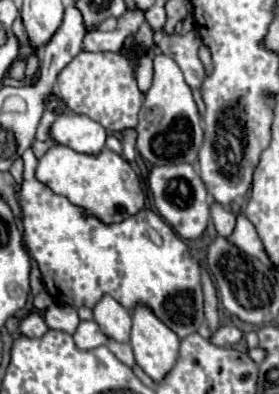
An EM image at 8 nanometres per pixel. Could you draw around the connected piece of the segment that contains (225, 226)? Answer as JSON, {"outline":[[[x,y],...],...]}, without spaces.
{"outline":[[[216,201],[210,205],[210,217],[212,217],[212,223],[218,231],[218,235],[224,235],[228,237],[232,231],[234,231],[234,223],[236,223],[236,217],[234,213],[224,207],[224,205],[216,205]]]}

